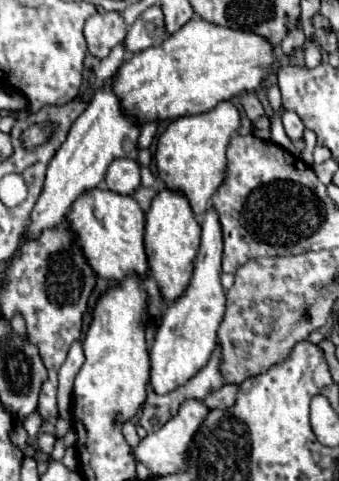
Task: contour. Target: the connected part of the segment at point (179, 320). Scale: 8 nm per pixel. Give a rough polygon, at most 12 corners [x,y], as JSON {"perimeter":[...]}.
{"perimeter":[[201,222],[193,278],[155,334],[155,394],[211,358],[225,314],[223,232]]}

